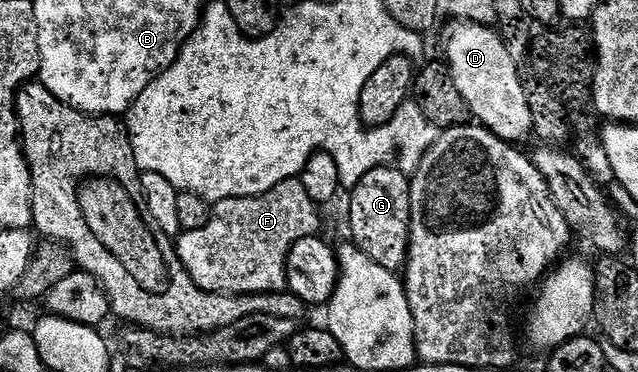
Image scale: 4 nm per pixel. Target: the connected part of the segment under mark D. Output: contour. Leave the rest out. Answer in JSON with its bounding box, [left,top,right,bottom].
[443,20,533,143]

